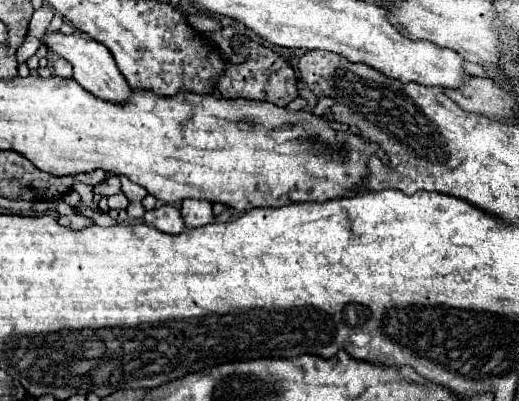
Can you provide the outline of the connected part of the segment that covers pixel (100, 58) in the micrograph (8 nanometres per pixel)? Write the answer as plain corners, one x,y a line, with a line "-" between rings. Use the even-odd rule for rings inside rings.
46,30
44,32
44,40
46,46
52,54
68,60
74,66
74,80
84,86
88,92
96,94
98,98
104,98
108,102
124,102
128,90
128,82
126,78
120,74
110,50
104,44
98,44
96,40
84,36
84,34
62,34
62,32
52,32

